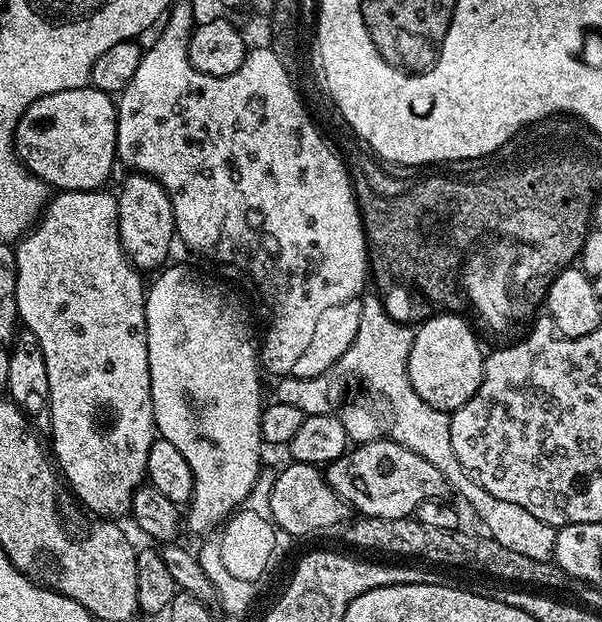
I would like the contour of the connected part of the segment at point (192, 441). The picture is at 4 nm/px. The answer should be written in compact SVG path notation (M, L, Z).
M190 264L170 265L158 274L160 277L152 285L150 282L145 293L153 419L158 436L173 443L193 471L193 495L185 509L186 532L188 529L191 533L207 535L218 530L242 506L261 472L259 449L264 444L259 420L264 402L259 401L257 333L251 330L252 314L243 297L234 292L222 293L223 289L218 284L215 286L210 276L199 281Z

